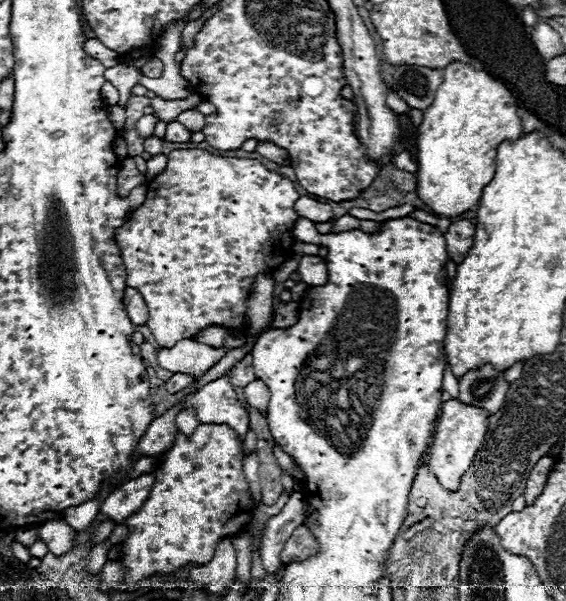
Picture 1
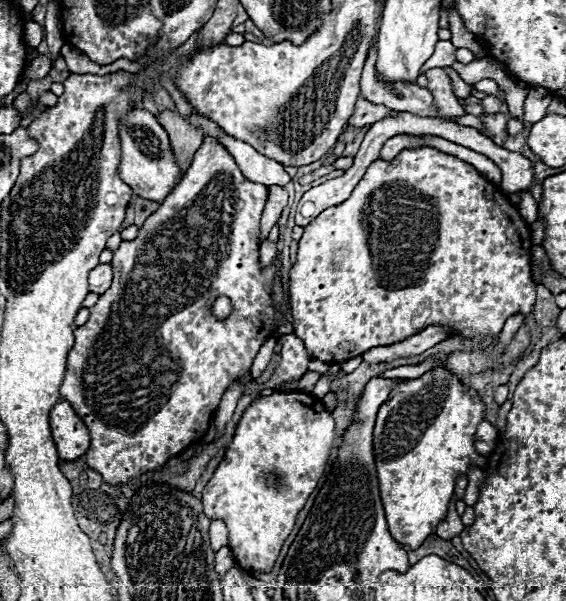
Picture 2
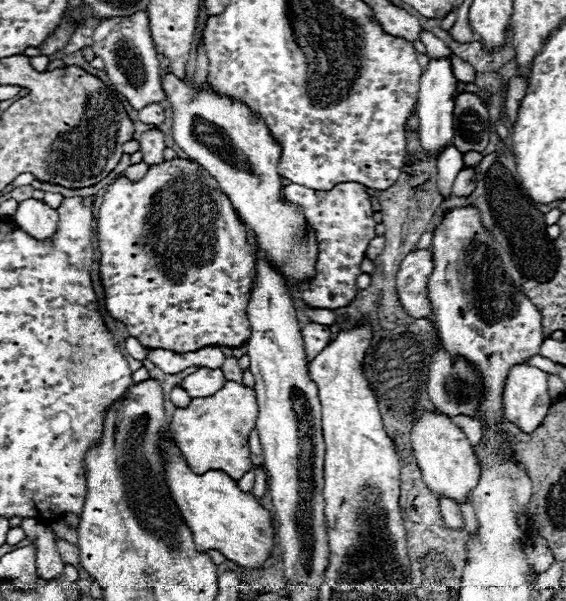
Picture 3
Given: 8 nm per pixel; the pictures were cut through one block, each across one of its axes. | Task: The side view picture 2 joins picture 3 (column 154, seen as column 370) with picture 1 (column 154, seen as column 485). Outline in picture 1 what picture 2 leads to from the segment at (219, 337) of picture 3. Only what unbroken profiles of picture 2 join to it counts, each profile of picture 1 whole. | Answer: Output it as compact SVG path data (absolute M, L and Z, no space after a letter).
M172 150L162 174L148 182L144 204L114 230L124 266L126 284L136 288L146 306L148 322L160 348L170 348L188 338L194 340L198 330L210 326L230 328L236 334L246 330L246 300L256 276L270 274L294 254L292 228L300 218L294 210L300 194L294 184L252 158L224 158L206 150Z

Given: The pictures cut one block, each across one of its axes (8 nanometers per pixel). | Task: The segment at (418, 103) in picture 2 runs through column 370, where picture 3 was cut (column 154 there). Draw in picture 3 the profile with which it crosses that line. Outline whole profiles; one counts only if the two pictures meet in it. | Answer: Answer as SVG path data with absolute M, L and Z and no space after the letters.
M146 12L124 18L100 20L94 32L92 50L104 60L104 70L108 72L112 88L124 94L134 110L142 110L142 106L148 106L150 102L162 102L166 98L160 86L160 58L150 36Z

